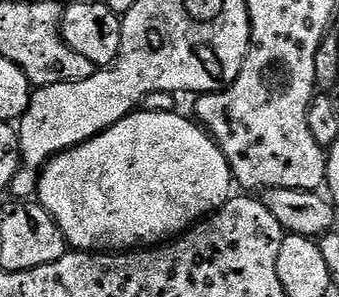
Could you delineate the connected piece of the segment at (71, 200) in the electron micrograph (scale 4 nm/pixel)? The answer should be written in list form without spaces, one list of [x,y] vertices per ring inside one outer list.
[[[133,111],[124,117],[114,127],[102,131],[97,137],[92,137],[86,143],[75,145],[64,153],[58,153],[44,166],[38,182],[38,203],[55,219],[62,231],[64,240],[76,251],[136,251],[141,247],[156,247],[161,243],[168,243],[177,235],[189,230],[197,221],[203,221],[209,213],[223,207],[228,198],[234,193],[234,178],[232,168],[228,166],[226,155],[220,146],[195,120],[180,117],[174,113],[148,113]]]

